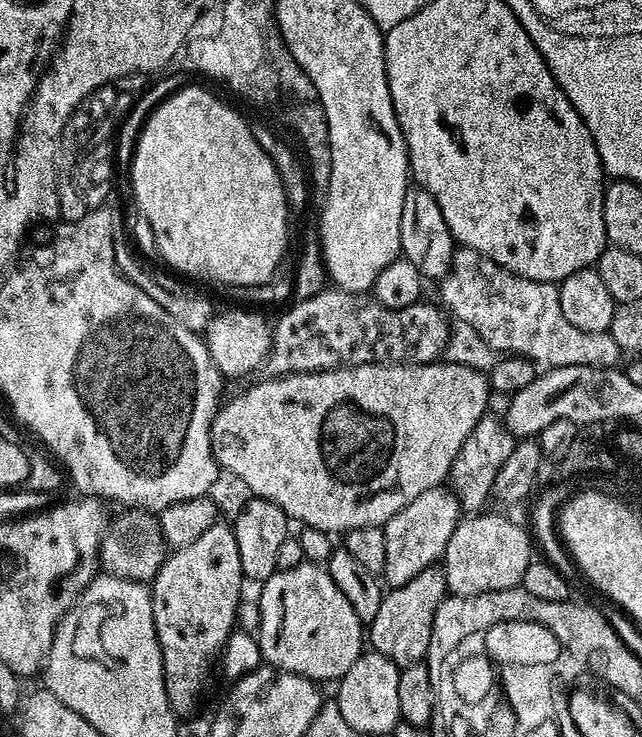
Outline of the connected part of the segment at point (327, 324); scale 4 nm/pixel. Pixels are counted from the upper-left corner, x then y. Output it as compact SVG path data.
M332 286L327 290L314 294L314 298L296 300L289 312L281 314L272 324L272 349L266 354L266 358L259 366L258 376L260 380L277 380L279 376L293 376L299 372L329 372L332 368L353 368L363 364L435 364L445 355L448 346L450 320L443 307L435 308L432 304L417 302L401 308L387 308L379 304L375 296L363 292L343 292L338 287Z

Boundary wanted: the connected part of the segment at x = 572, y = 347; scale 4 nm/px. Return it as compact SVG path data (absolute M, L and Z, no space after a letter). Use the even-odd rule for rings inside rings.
M457 247L448 275L439 281L438 288L443 307L457 321L476 330L499 354L525 356L545 369L562 366L616 368L622 359L618 342L614 342L608 331L578 330L578 326L573 326L562 315L560 290L555 283L531 280L527 274L499 268L476 248Z

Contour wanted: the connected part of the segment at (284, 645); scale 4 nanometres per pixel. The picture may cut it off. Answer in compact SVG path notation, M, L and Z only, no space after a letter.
M307 562L294 566L294 570L278 570L268 580L263 581L260 592L260 655L265 665L280 669L281 672L293 672L295 676L304 676L308 680L339 681L341 676L354 666L360 653L366 648L366 628L361 624L358 614L346 602L346 594L334 586L327 567Z

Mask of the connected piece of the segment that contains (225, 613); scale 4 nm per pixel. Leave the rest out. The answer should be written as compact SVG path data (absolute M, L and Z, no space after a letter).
M223 522L212 524L210 530L206 530L202 538L194 538L190 546L175 549L150 581L152 617L162 654L164 685L168 705L177 717L190 715L199 706L200 699L208 688L212 667L215 664L217 667L224 651L224 643L237 627L236 611L240 608L240 587L243 584L246 584L246 577L242 570L242 558L238 558L236 534L231 523Z

